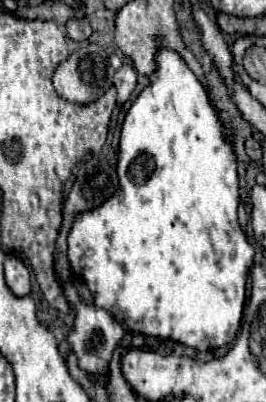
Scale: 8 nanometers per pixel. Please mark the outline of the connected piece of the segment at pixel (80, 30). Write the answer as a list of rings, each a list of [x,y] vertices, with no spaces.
[[[71,18],[65,26],[67,26],[69,38],[75,42],[87,42],[91,36],[91,26],[89,26],[87,18]]]

